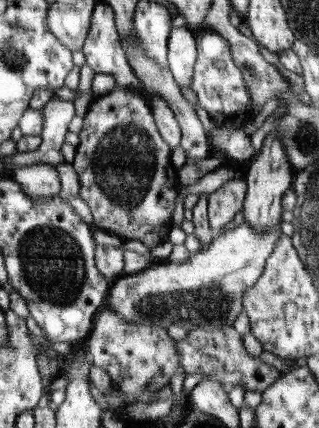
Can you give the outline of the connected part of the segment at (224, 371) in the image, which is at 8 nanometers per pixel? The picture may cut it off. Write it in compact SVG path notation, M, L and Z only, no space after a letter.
M225 326L224 330L212 331L194 329L186 338L175 342L175 350L179 355L180 367L188 375L206 373L221 382L229 393L236 383L244 383L246 391L264 392L283 373L273 366L264 364L258 357L249 356L242 345L242 337L233 326Z

